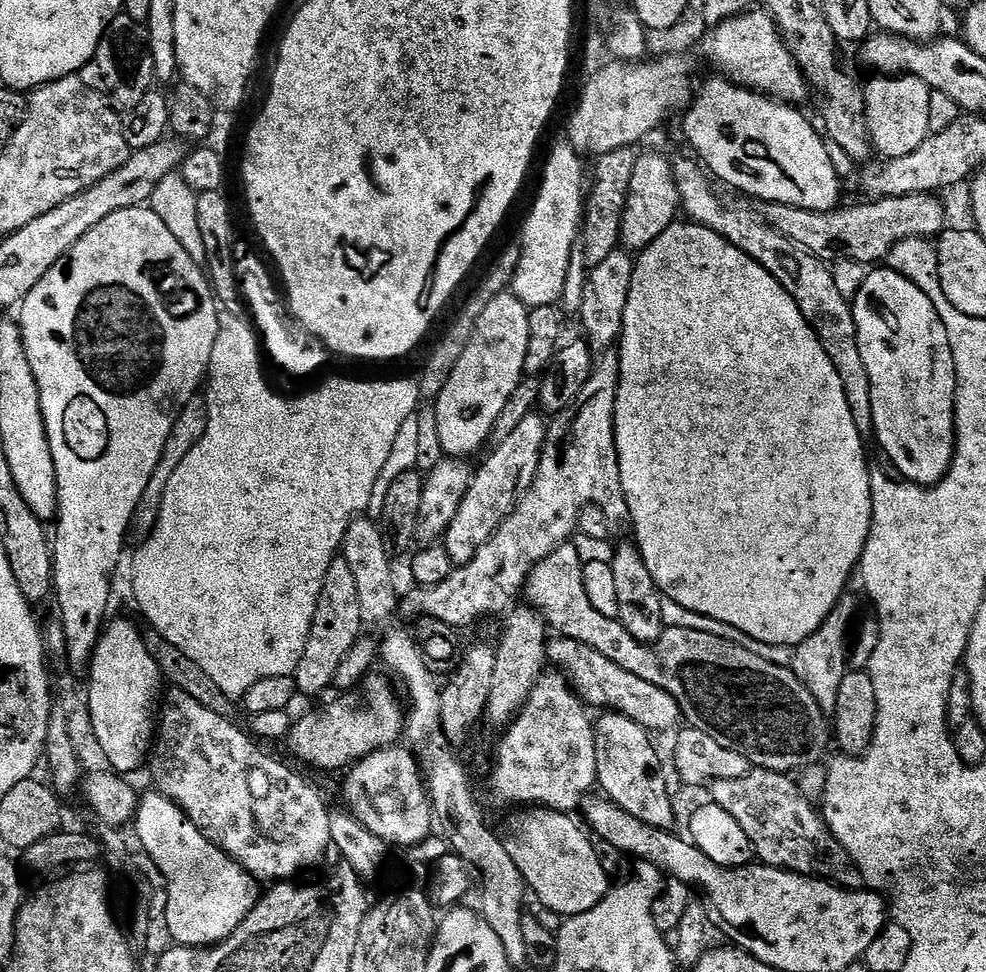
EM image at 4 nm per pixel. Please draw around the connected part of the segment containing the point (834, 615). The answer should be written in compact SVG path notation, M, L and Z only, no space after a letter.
M845 598L837 604L819 630L806 642L797 644L792 653L792 673L814 694L818 706L825 714L835 713L838 690L842 687L842 678L850 671L850 640L848 631L852 628L851 599Z

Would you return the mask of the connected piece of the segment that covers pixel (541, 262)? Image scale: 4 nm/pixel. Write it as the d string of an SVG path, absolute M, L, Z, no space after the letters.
M567 142L556 144L549 150L544 173L540 176L540 189L532 204L532 213L525 218L524 233L518 237L520 261L510 290L530 310L561 303L560 295L566 286L572 249L577 247L582 231L586 174L584 178L584 164L580 160L583 160L581 153Z

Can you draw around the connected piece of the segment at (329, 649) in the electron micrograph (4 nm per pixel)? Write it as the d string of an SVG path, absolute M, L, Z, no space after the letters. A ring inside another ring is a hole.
M342 558L333 563L331 572L325 576L322 591L325 596L324 613L321 614L320 621L313 626L312 637L307 643L303 643L304 654L294 673L297 689L308 696L316 696L319 692L326 691L328 687L330 689L333 687L346 654L350 654L357 640L361 639L360 627L365 627L366 624L356 575Z

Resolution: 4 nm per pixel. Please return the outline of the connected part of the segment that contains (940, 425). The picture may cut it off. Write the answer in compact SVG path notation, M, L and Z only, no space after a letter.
M871 279L862 282L862 290L858 290L855 300L851 301L852 317L858 334L858 350L862 354L862 363L866 365L866 375L870 377L870 406L874 414L874 440L880 443L888 460L901 472L905 481L914 484L931 486L943 480L950 470L952 459L956 453L956 371L954 370L954 354L950 350L950 338L946 338L946 326L942 326L942 318L938 310L934 310L934 302L919 294L912 296L872 296Z

